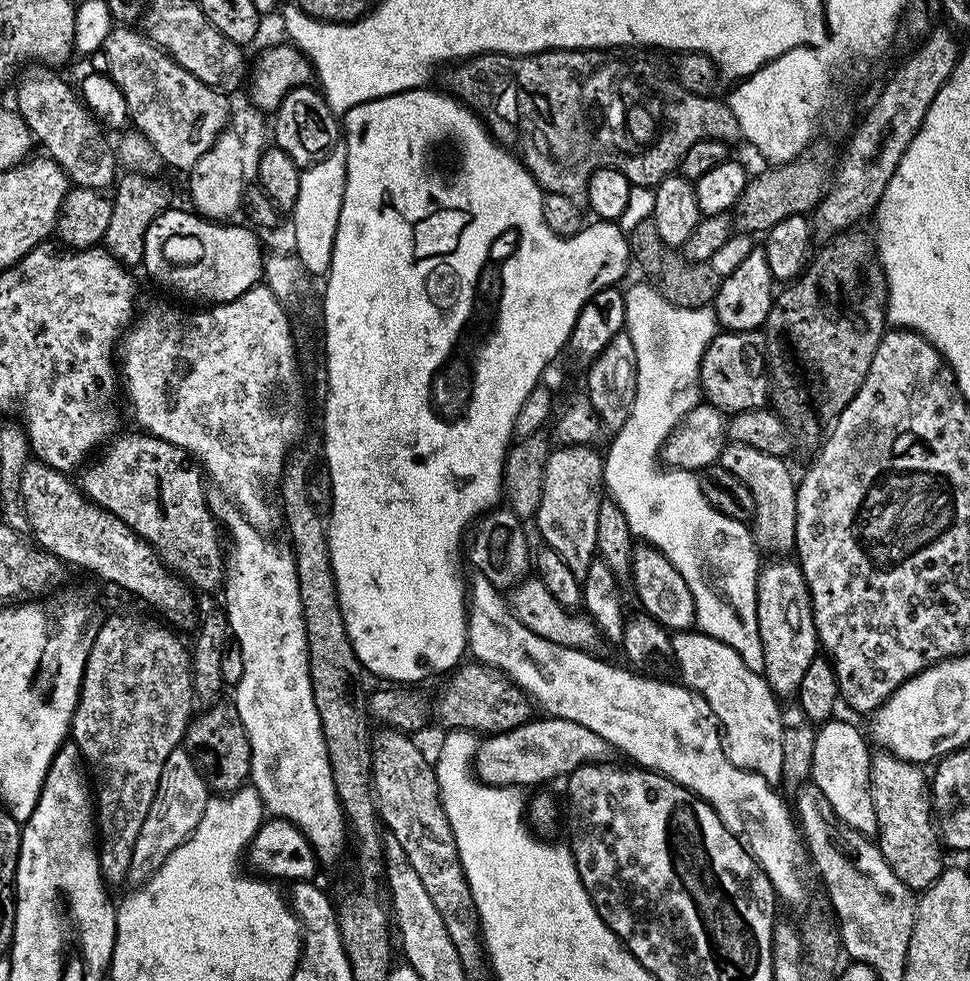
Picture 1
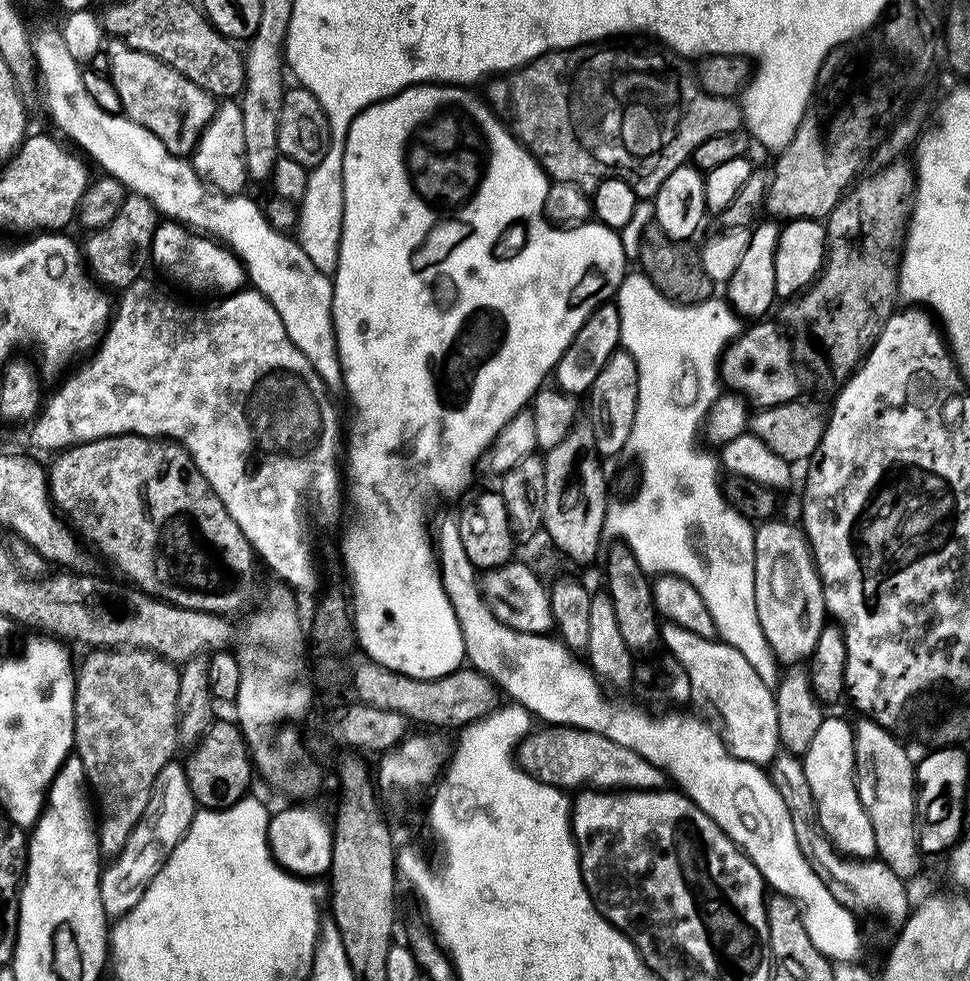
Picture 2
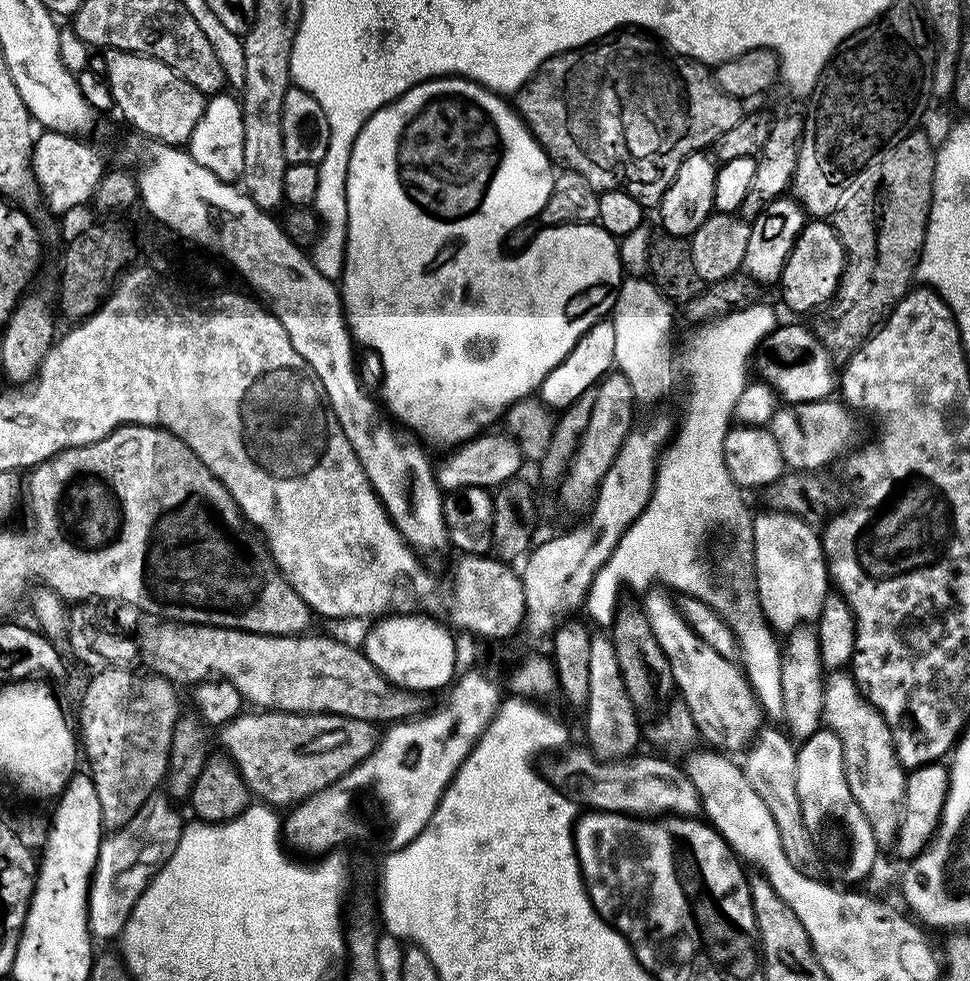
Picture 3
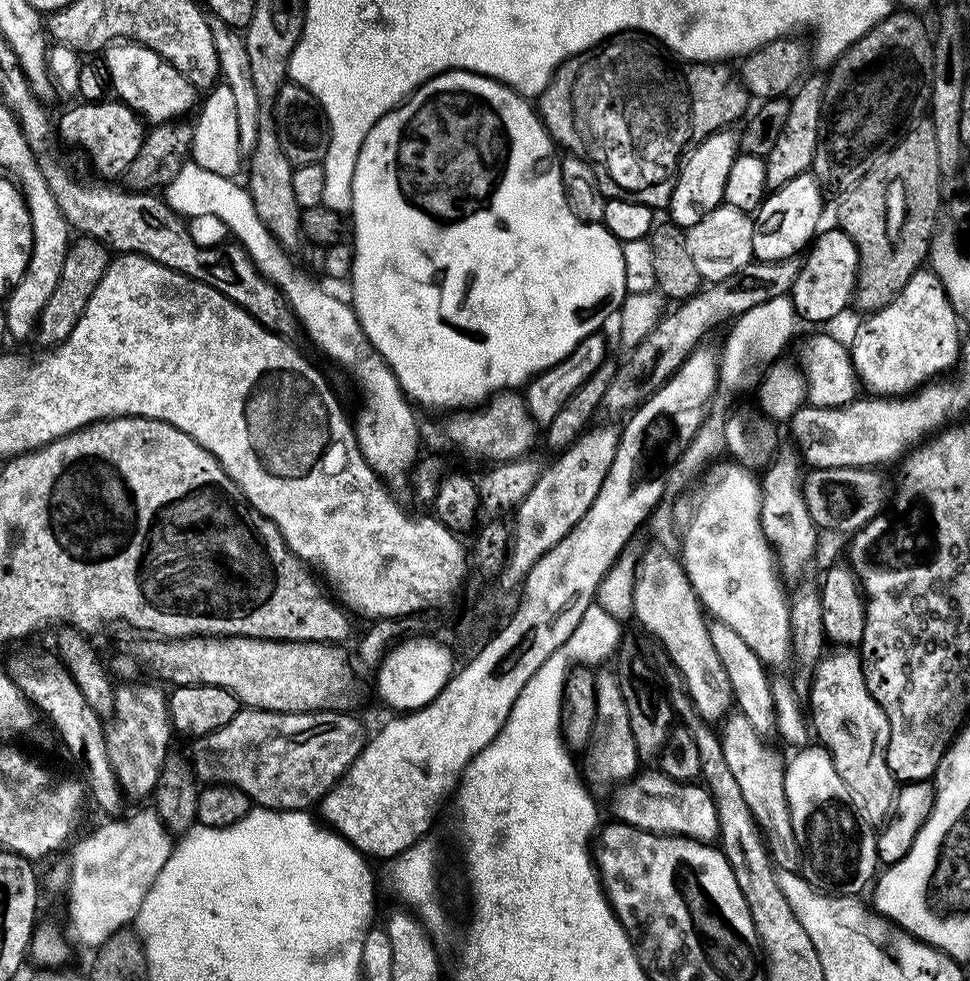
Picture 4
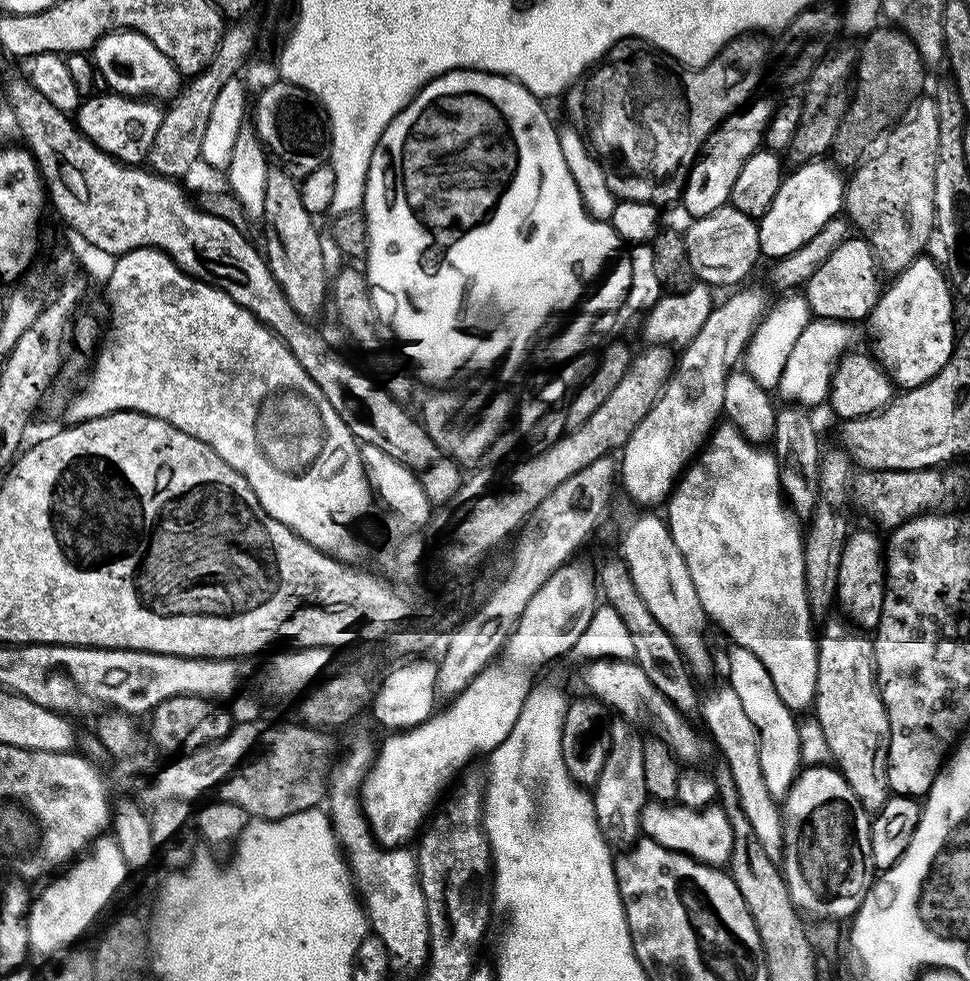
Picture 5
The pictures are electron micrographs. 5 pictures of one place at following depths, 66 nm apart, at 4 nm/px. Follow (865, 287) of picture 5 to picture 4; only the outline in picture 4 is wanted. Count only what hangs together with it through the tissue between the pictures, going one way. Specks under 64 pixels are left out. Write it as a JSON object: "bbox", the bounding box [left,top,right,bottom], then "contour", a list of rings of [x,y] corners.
{"bbox":[790,226,860,324],"contour":[[[832,226],[829,232],[823,232],[811,241],[790,291],[795,315],[801,321],[809,320],[812,324],[824,324],[842,315],[848,304],[850,308],[856,291],[856,275],[860,269],[858,250],[851,238],[836,226]]]}

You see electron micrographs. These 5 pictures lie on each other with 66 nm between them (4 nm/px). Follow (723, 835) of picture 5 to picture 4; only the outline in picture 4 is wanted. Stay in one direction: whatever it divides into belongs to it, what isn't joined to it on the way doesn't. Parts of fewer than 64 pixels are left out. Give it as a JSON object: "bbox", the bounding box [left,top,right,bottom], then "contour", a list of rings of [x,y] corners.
{"bbox":[612,782,720,842],"contour":[[[620,782],[612,792],[612,812],[617,821],[641,828],[647,832],[659,832],[669,836],[688,836],[691,840],[712,842],[720,831],[720,820],[716,817],[716,802],[707,787],[699,783],[685,783],[677,792],[644,792],[636,782]]]}

